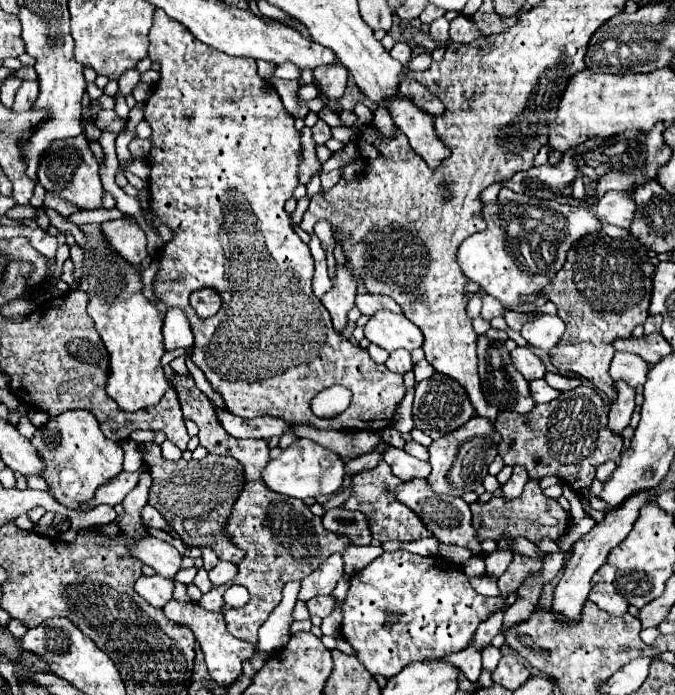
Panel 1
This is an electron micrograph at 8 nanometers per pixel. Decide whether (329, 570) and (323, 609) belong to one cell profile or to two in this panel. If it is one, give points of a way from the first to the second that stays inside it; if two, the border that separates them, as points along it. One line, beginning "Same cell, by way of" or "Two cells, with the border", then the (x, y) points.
Two cells, with the border (306, 602), (320, 595), (326, 596), (333, 594)

